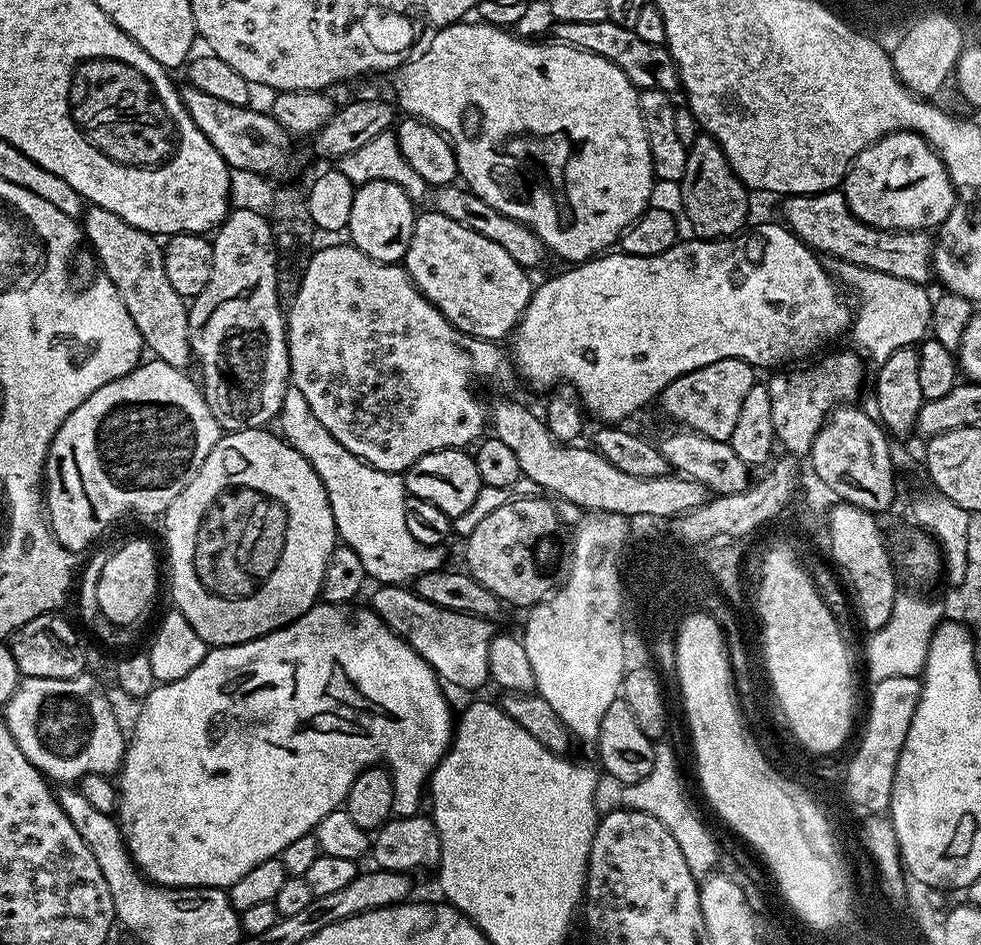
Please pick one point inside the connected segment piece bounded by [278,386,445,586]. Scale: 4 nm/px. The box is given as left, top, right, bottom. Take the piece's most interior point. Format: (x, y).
(369, 505)

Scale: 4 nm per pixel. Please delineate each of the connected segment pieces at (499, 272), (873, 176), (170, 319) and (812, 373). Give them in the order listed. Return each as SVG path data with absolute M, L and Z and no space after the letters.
M424 211L416 217L414 234L402 261L412 285L465 337L493 342L503 341L503 336L504 339L511 337L534 291L534 283L528 277L531 275L514 262L498 242L490 242L490 238L482 238L482 234L466 230L466 226L458 226L458 222L454 222L454 218L446 218L446 214Z
M892 132L872 144L852 161L844 177L842 191L850 210L859 220L875 228L891 228L898 232L923 232L939 229L958 202L958 192L948 177L935 148L916 132Z
M89 205L82 214L82 234L92 244L91 251L96 257L99 267L103 268L105 279L111 281L119 292L119 296L126 304L126 310L130 312L131 320L139 330L140 337L148 350L152 350L155 359L166 362L170 366L184 370L193 363L192 347L188 341L188 304L185 297L170 286L170 278L165 269L160 269L160 260L164 257L163 245L151 232L138 230L130 226L124 219L119 218L113 211L104 207Z
M856 350L851 351L832 352L829 356L822 357L817 364L808 364L805 368L794 369L793 372L777 371L772 374L777 374L777 376L767 377L766 383L770 390L770 415L774 417L776 443L781 449L784 447L788 451L785 453L796 458L807 457L812 451L818 430L822 430L822 426L833 408L843 405L845 402L855 401L852 399L859 394L860 387L864 384L864 368L860 365L861 353Z

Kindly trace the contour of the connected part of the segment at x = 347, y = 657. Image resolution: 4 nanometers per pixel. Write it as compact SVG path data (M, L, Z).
M317 602L284 628L250 642L213 647L186 678L169 684L157 683L150 695L143 697L144 705L136 716L136 729L130 732L124 763L118 772L118 823L132 861L153 884L164 888L231 888L242 874L254 870L258 862L279 857L280 851L290 846L294 838L309 835L326 814L337 811L347 798L354 778L367 768L383 766L392 773L394 809L402 810L405 816L415 816L421 811L420 799L423 796L425 799L426 785L452 743L454 712L452 716L442 681L431 665L406 640L396 636L371 607L352 607L356 606Z

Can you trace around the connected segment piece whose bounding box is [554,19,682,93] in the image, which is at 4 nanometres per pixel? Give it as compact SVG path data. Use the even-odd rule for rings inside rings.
M609 19L602 22L557 23L555 27L555 43L568 44L571 48L586 50L590 54L606 58L611 64L618 66L618 70L622 70L629 82L638 90L653 88L675 93L681 87L680 72L676 69L674 58L668 53L667 47L638 38L638 34L634 34L632 28L618 26L618 22Z

